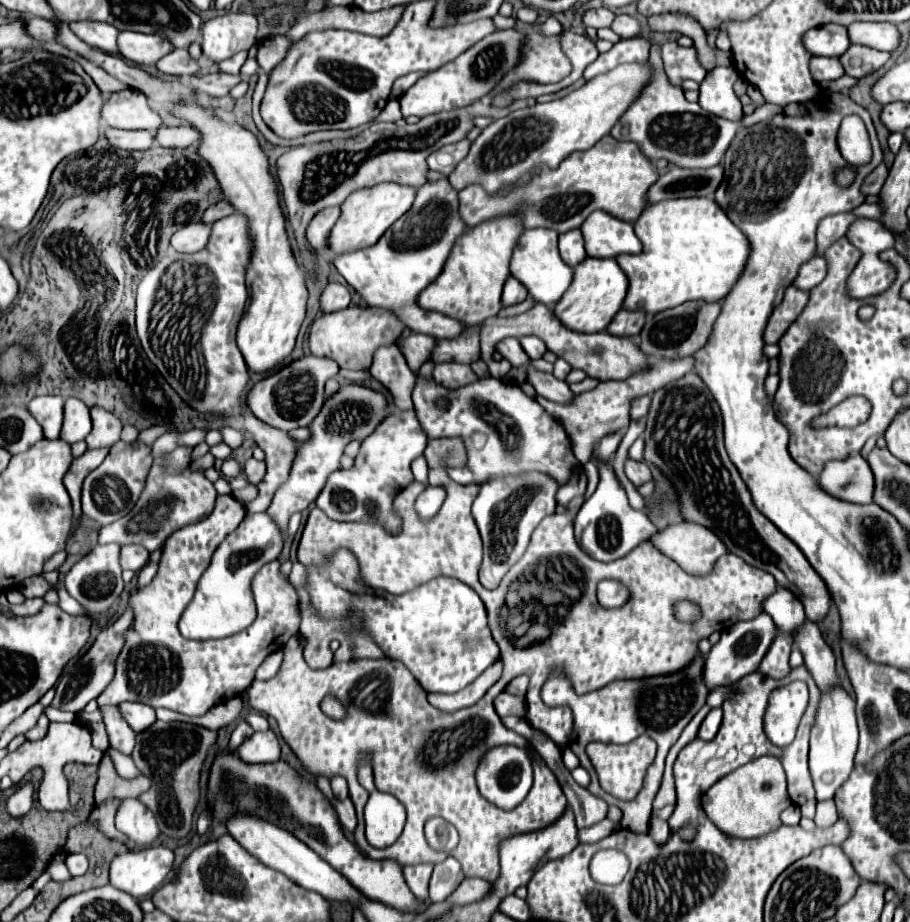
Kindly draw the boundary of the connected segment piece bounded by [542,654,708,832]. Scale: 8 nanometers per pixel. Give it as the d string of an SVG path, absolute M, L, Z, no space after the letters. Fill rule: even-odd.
M698 654L696 660L686 670L678 672L678 676L656 676L656 678L642 678L642 680L616 680L616 682L610 682L608 686L604 686L596 692L584 694L584 696L578 696L572 690L570 682L560 672L552 672L552 676L548 678L548 682L542 688L542 700L548 706L567 705L572 708L572 712L574 712L574 732L572 732L572 738L570 738L568 746L580 758L580 766L586 768L592 776L592 784L588 786L588 790L592 794L596 794L598 798L618 806L624 812L622 828L628 828L632 832L648 832L652 802L654 802L654 796L660 788L660 780L662 780L662 772L664 772L664 758L666 758L670 746L678 740L684 726L704 706L706 696L708 696L708 688L704 686L704 680L702 680L702 668L704 668L702 662L704 662L702 654ZM640 734L648 734L652 740L658 742L658 754L656 754L652 766L648 768L648 772L644 776L644 786L638 792L638 796L632 802L624 802L624 800L618 800L618 798L614 798L612 794L608 794L600 788L594 766L590 764L590 758L586 756L586 744L588 742L626 744L626 742L632 742Z

